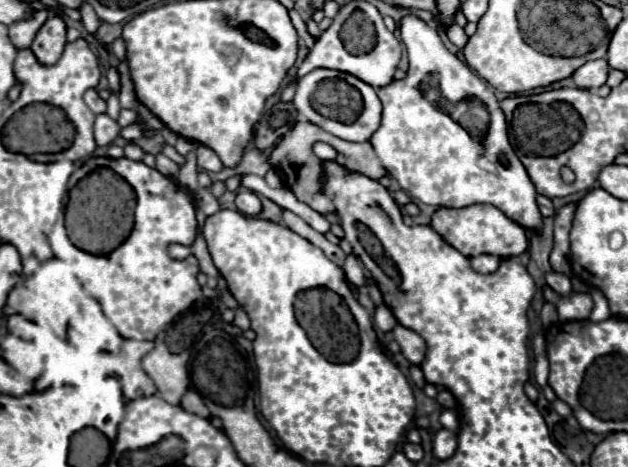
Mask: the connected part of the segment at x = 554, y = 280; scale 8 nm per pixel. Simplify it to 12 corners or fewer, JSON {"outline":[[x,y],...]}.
{"outline":[[549,271],[545,281],[557,293],[569,295],[573,291],[567,273]]}

